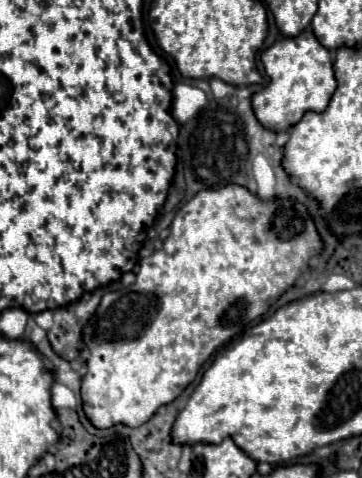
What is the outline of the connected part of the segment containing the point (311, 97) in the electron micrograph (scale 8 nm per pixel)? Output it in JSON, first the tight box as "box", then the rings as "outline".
{"box":[253,28,337,132],"outline":[[[305,28],[299,36],[277,40],[261,54],[261,62],[271,78],[271,84],[253,96],[253,108],[261,124],[267,124],[267,128],[275,128],[277,132],[289,130],[305,112],[323,112],[327,108],[337,88],[337,80],[331,52],[319,44],[311,28]]]}

